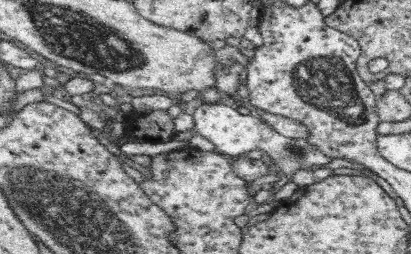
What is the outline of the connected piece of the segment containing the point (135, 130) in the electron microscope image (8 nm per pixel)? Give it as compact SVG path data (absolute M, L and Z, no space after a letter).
M162 109L133 110L126 117L125 127L128 130L123 137L134 143L164 143L174 139L178 131L174 127L174 119L167 112Z

